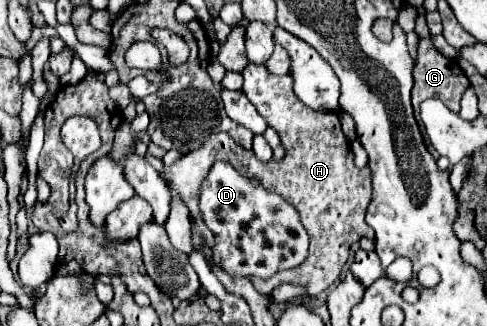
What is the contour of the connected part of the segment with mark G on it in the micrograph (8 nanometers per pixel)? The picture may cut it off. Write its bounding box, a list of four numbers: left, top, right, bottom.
[412,16,468,112]

